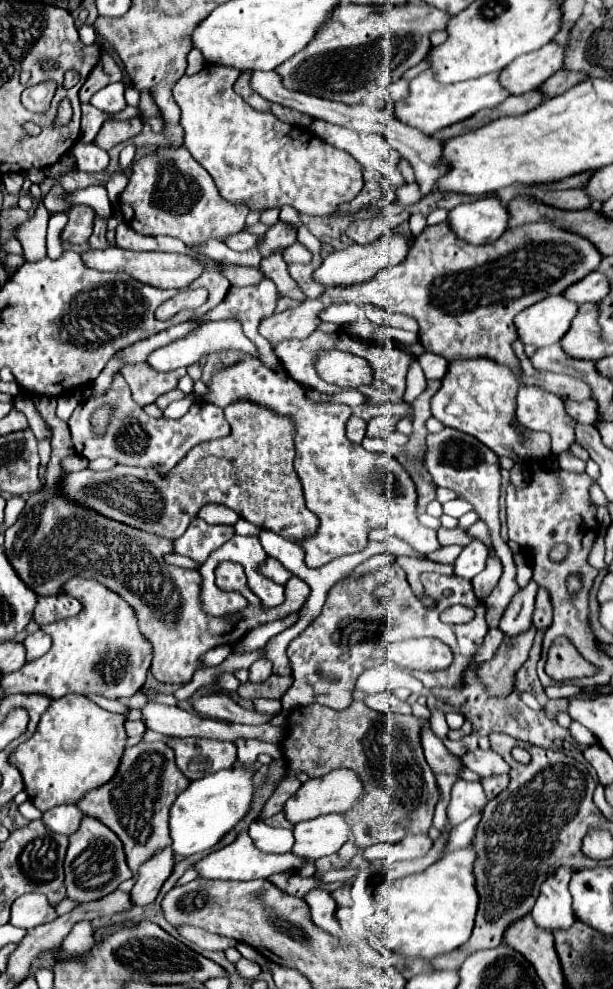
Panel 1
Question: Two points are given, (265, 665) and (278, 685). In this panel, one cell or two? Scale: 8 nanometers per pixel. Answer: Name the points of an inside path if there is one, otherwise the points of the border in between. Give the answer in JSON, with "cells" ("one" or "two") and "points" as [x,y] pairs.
{"cells":"two","points":[[249,682],[260,684],[265,682],[274,673]]}

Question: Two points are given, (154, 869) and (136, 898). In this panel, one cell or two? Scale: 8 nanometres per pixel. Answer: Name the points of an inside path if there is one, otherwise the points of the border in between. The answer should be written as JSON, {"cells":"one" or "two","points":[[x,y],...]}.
{"cells":"one","points":[[142,893]]}

